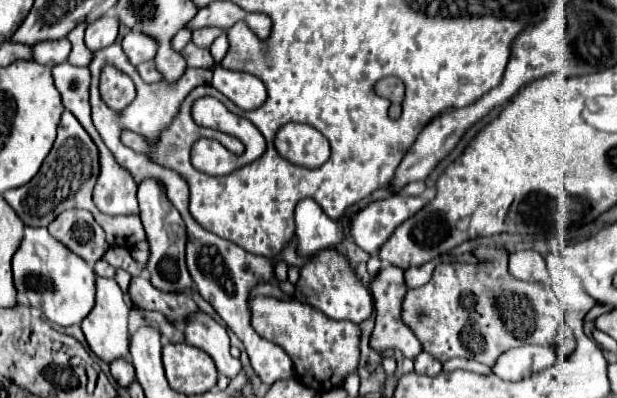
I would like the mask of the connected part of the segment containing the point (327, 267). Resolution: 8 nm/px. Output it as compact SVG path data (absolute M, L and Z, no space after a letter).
M323 250L317 258L301 268L301 278L297 282L295 298L319 306L321 312L331 316L333 320L351 320L363 322L373 314L373 296L349 268L349 262L343 256L331 256L331 250Z

